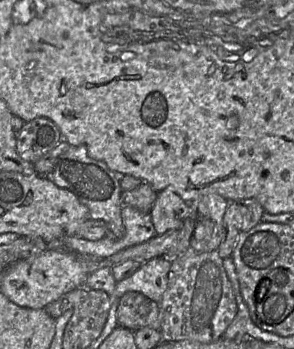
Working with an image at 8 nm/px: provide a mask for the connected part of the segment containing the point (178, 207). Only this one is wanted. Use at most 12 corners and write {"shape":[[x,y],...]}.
{"shape":[[175,191],[157,192],[149,213],[155,234],[180,230],[189,206]]}

